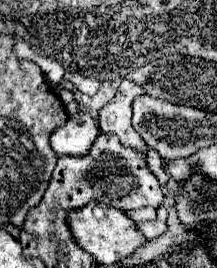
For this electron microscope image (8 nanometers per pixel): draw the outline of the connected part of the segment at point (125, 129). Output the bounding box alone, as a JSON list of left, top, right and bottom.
[98,81,146,153]

